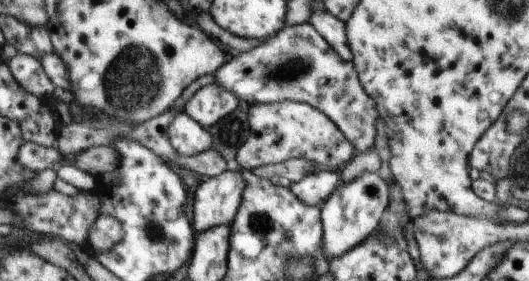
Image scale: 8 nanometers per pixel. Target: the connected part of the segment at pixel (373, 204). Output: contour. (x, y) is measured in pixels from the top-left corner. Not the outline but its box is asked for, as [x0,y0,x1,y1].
[322,173,388,259]

